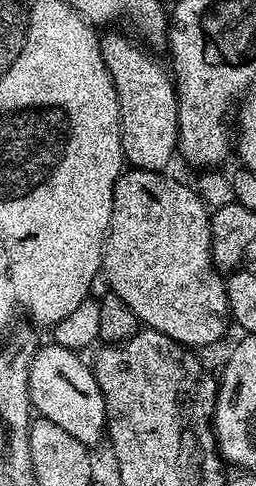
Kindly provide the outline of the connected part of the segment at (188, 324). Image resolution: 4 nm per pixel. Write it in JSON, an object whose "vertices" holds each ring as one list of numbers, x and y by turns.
{"vertices":[[126,169,123,170,122,176,116,181,116,189,112,197,110,229,106,232,106,245,102,253,104,279,106,275,106,283,110,286,107,288,109,288,113,295,120,297,120,301,124,301,124,305,128,305,128,309,132,309,132,313,136,313,138,322,143,328,164,333,168,337,172,337,172,341,176,341,182,344,182,346,191,349,210,347,213,343,220,342,225,337,226,330,231,330,232,327,230,310,228,309,228,297,226,296,226,279,224,278,223,272,215,267,214,258,212,257,212,233,210,232,211,212,193,186,185,187,180,180,173,179,172,176,166,174,170,173]]}

